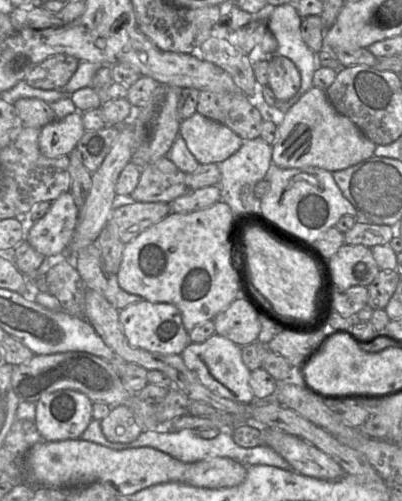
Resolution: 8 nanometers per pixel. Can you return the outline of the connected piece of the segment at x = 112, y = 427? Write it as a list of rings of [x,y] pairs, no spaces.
[[[126,405],[112,406],[100,423],[106,439],[114,443],[132,442],[143,431],[136,422],[133,411]]]

